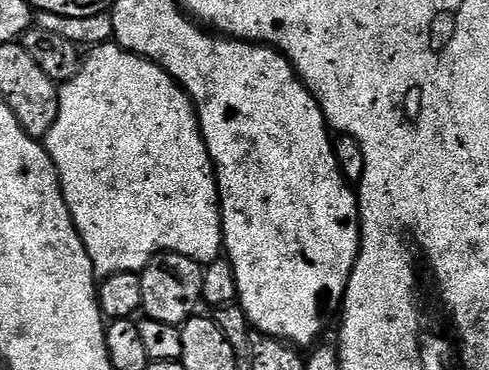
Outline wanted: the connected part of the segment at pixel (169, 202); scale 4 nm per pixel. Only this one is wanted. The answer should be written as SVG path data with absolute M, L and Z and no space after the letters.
M115 41L105 42L102 46L93 46L83 55L80 71L59 87L60 103L58 120L50 132L42 139L42 145L48 151L50 160L56 165L60 177L60 187L68 205L70 216L78 228L78 236L90 256L97 279L103 280L118 272L139 272L148 261L158 253L181 254L201 264L215 262L224 250L224 227L220 225L220 193L216 187L216 170L208 155L204 137L200 131L200 121L192 99L184 89L171 78L157 62L152 62L133 50L123 50Z

